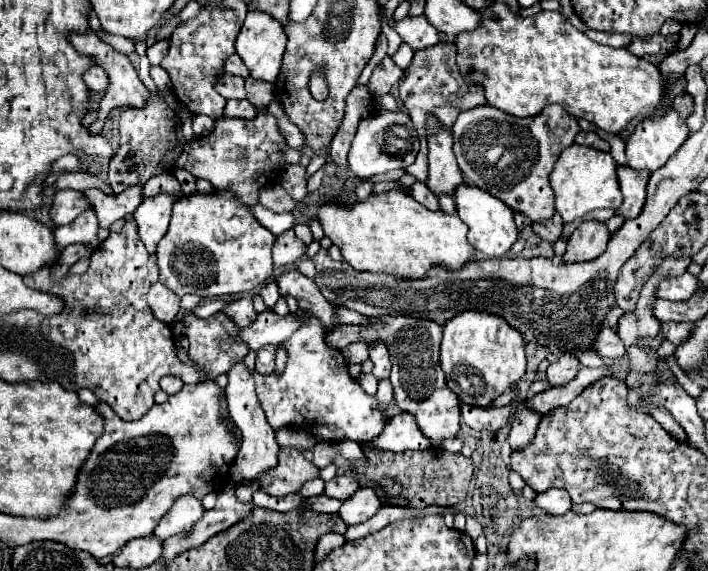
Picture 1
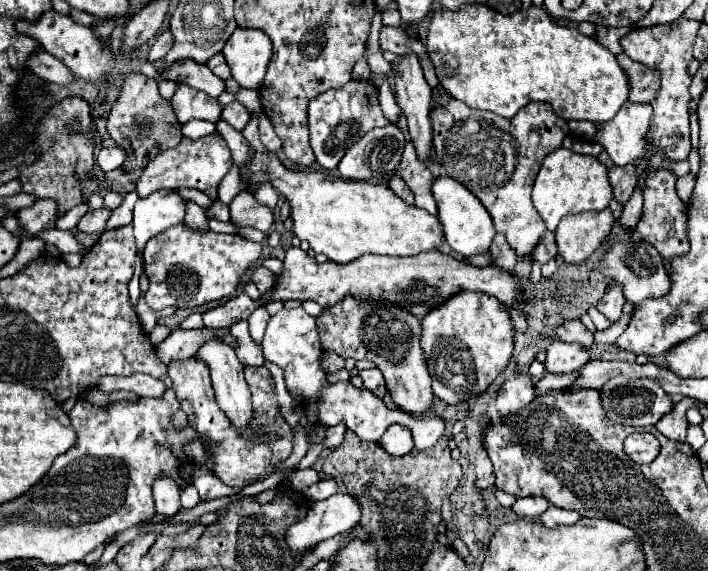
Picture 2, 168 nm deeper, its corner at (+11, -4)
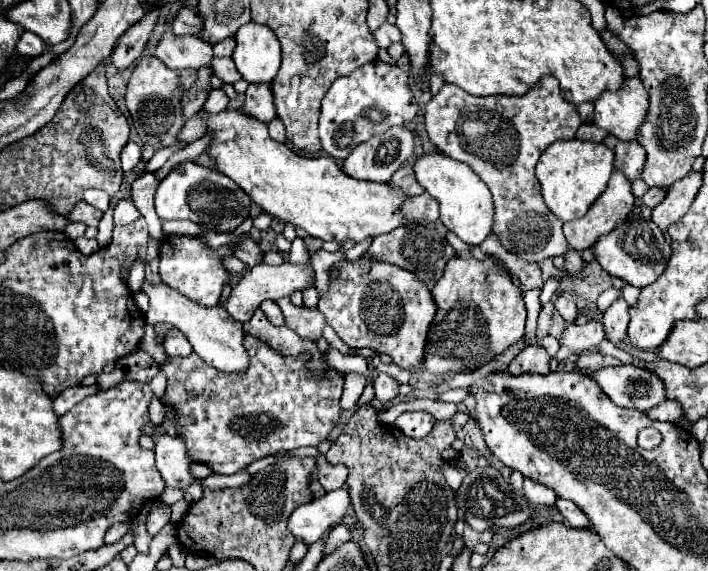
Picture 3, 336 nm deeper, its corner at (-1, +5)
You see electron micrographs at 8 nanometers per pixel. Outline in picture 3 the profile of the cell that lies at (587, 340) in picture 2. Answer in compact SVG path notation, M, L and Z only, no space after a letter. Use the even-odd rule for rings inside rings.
M568 297L556 299L556 311L564 317L564 321L570 321L570 323L574 323L578 317L578 309L576 309L574 301L568 301Z

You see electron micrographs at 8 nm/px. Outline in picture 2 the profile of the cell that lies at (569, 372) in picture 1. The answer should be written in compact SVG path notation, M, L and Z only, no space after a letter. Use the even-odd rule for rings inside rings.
M552 340L550 346L546 348L546 370L554 374L566 374L580 370L588 360L590 352L588 348L580 348L580 344L568 344L562 340Z

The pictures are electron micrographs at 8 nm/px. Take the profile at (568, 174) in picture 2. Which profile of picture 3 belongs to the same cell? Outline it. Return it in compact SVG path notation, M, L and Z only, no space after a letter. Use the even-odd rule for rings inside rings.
M556 141L540 157L536 177L542 185L544 203L562 221L586 215L588 207L606 191L608 179L614 171L614 153L604 143L592 141Z

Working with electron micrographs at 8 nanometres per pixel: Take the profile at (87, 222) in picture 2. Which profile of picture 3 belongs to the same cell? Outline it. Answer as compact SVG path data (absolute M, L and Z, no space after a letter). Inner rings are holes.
M80 201L80 203L76 203L76 207L72 209L72 213L68 215L68 219L72 219L72 221L80 221L80 223L86 223L86 225L98 225L100 223L100 219L102 219L102 211L98 211L96 207L92 207L92 205L88 205L88 203L84 203L84 201Z

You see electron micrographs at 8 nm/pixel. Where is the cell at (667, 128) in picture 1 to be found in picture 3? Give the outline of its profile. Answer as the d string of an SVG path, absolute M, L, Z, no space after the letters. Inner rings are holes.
M626 79L624 91L608 93L594 103L594 125L620 141L636 141L638 129L648 115L648 91L642 79Z

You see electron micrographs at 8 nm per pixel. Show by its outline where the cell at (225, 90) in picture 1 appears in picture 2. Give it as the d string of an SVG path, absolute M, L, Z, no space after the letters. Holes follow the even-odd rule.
M190 58L180 60L176 66L172 64L172 68L166 68L164 72L158 72L158 74L164 80L182 82L196 90L202 90L212 98L218 98L224 92L224 80L214 76L206 64L194 64L194 60Z

